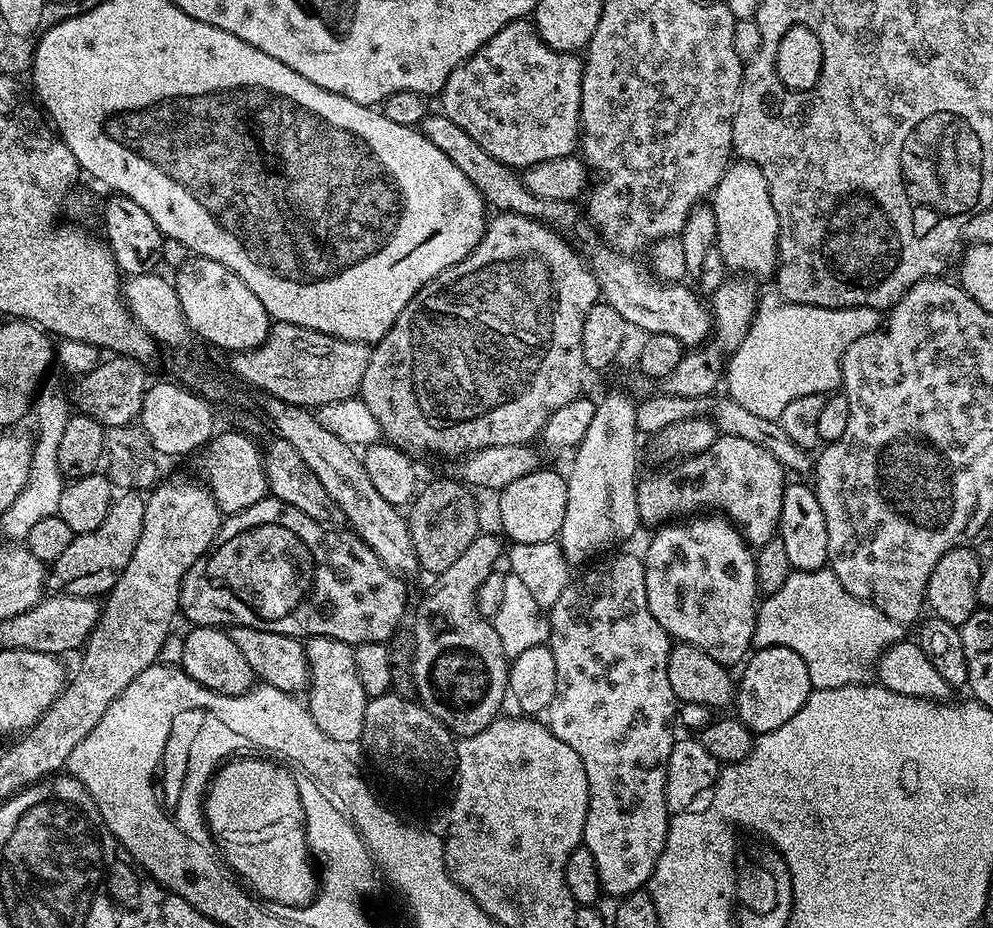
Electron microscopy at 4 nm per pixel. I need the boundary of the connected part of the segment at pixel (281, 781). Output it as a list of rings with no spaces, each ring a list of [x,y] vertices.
[[[229,759],[213,775],[204,798],[204,819],[213,840],[216,841],[216,847],[220,850],[223,863],[257,897],[265,896],[265,898],[260,897],[265,901],[273,900],[276,904],[284,904],[285,909],[299,908],[309,904],[316,897],[318,876],[308,851],[304,811],[300,801],[302,789],[296,785],[295,778],[286,769],[279,768],[284,766],[271,759],[268,759],[269,761],[236,759]]]

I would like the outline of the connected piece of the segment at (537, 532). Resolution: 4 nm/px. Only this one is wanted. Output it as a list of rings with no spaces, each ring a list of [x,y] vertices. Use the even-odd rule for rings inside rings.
[[[541,467],[500,490],[501,526],[503,535],[511,543],[546,543],[555,541],[562,530],[563,518],[567,506],[567,482],[550,469]]]

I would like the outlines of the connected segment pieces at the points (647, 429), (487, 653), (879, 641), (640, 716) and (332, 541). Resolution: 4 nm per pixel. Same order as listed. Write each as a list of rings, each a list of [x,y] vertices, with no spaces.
[[[665,392],[640,400],[636,405],[636,424],[639,433],[651,436],[663,427],[673,425],[674,422],[685,421],[686,418],[706,416],[716,426],[717,433],[721,436],[733,436],[734,438],[747,438],[750,442],[762,446],[762,450],[767,450],[778,458],[778,462],[789,473],[808,472],[814,468],[814,456],[809,449],[798,446],[798,442],[790,442],[782,430],[779,420],[770,418],[758,418],[744,407],[738,406],[727,394],[713,394],[711,396],[695,396],[694,398],[682,398],[678,395],[670,395]]]
[[[481,534],[466,546],[466,554],[461,554],[446,570],[435,577],[432,589],[424,596],[424,601],[416,608],[416,649],[412,652],[412,684],[416,687],[415,699],[438,722],[442,722],[453,737],[473,736],[501,715],[500,707],[508,696],[508,665],[510,657],[502,650],[502,641],[498,639],[498,630],[491,619],[480,615],[476,609],[476,591],[482,582],[494,570],[494,558],[506,551],[500,545],[499,535]]]
[[[825,566],[813,572],[794,570],[782,582],[782,590],[759,601],[752,642],[757,649],[794,650],[810,670],[813,689],[818,689],[869,683],[880,653],[905,636],[905,625],[886,618],[873,604],[847,592],[831,568]]]
[[[624,550],[617,551],[608,556],[609,560],[594,565],[581,580],[573,579],[568,583],[547,613],[547,645],[554,654],[554,666],[558,669],[558,686],[546,713],[546,723],[552,733],[558,738],[562,738],[562,742],[566,742],[566,746],[570,746],[570,750],[574,750],[574,754],[578,754],[578,758],[582,758],[582,766],[586,766],[588,813],[586,814],[582,844],[583,847],[590,850],[590,854],[594,854],[594,866],[598,866],[601,889],[607,895],[609,892],[610,895],[616,896],[615,898],[623,898],[632,892],[641,891],[651,881],[658,858],[666,846],[670,819],[666,802],[666,766],[670,758],[670,750],[676,745],[678,739],[678,732],[674,727],[678,720],[678,701],[674,690],[670,690],[670,674],[666,674],[666,662],[670,658],[673,641],[670,639],[670,633],[662,626],[658,626],[658,618],[654,618],[654,614],[650,614],[650,606],[646,598],[643,559],[637,553],[635,556],[632,552],[622,551]]]
[[[265,498],[254,502],[241,512],[233,512],[221,523],[218,534],[214,542],[208,547],[207,552],[190,566],[190,570],[182,578],[182,590],[180,591],[180,611],[181,617],[185,616],[192,626],[254,626],[258,630],[270,630],[274,634],[286,634],[297,638],[307,638],[310,636],[329,636],[338,638],[342,642],[350,645],[369,644],[378,642],[379,644],[391,641],[391,636],[395,634],[396,627],[400,624],[400,619],[404,616],[404,611],[408,608],[408,588],[403,579],[397,576],[395,572],[389,572],[388,567],[362,542],[362,538],[351,530],[337,530],[335,527],[319,524],[314,522],[314,518],[306,518],[302,510],[294,510],[286,502],[275,498]]]

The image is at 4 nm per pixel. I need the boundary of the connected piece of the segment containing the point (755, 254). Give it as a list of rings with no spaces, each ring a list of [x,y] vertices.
[[[737,159],[729,163],[710,197],[710,205],[717,219],[714,248],[722,254],[725,269],[729,273],[743,274],[748,278],[771,277],[778,263],[776,243],[780,227],[774,202],[768,193],[766,174],[762,174],[762,170],[758,170],[758,166],[749,160]]]

